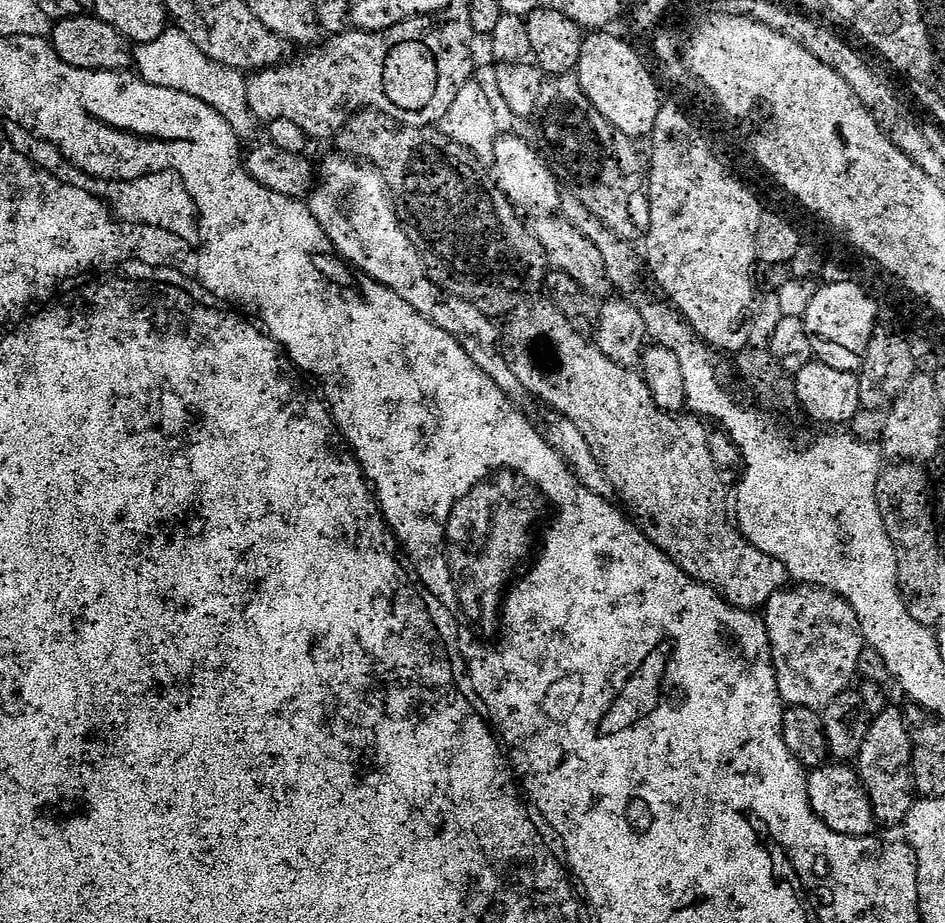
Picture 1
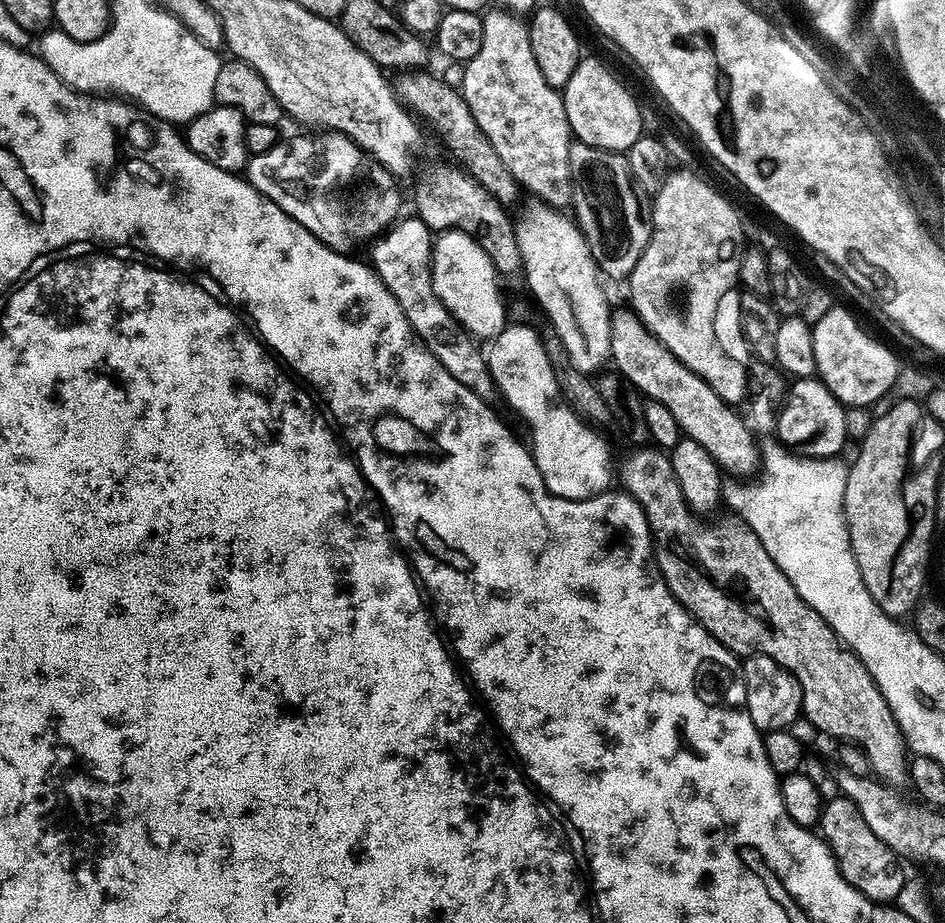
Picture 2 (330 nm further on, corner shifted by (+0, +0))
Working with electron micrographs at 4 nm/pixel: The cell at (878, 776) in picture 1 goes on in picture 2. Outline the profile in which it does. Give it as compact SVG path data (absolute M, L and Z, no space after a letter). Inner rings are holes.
M839 795L827 801L820 814L819 835L836 859L838 870L854 890L858 890L875 904L892 904L898 898L902 886L906 883L901 857L892 852L890 846L882 842L877 835L866 826L866 818L854 806L852 800Z

